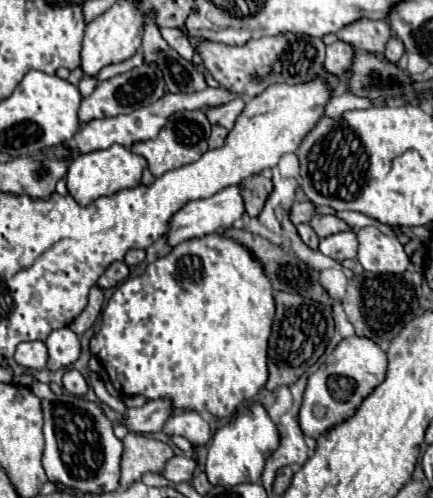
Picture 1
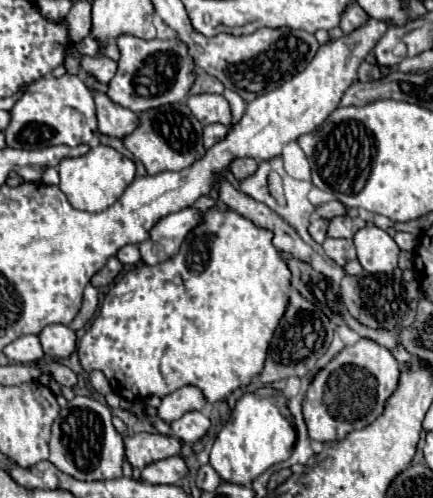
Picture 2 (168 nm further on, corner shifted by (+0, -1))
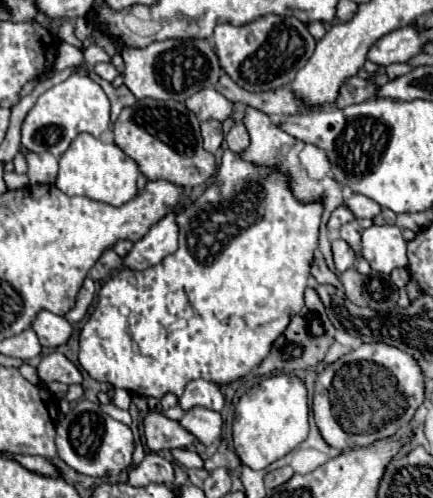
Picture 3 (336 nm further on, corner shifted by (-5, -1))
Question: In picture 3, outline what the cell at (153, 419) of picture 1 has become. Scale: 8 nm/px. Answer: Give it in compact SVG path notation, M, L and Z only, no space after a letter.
M191 380L185 386L183 396L179 398L179 406L185 412L195 406L203 406L203 408L219 412L223 408L223 404L225 404L225 398L221 394L221 388L213 382L207 382L207 380Z

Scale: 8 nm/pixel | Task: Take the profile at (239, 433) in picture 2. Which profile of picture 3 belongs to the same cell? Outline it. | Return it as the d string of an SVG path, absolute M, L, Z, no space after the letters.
M293 374L271 376L249 388L235 408L233 422L233 446L241 464L251 470L263 470L295 450L309 434L307 410L307 390Z

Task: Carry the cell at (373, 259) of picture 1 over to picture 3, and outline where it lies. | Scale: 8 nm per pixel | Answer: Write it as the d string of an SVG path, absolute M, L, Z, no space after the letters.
M371 226L363 232L363 248L361 248L363 258L369 262L369 266L375 272L381 274L391 274L395 268L407 266L407 244L401 236L401 228L399 226Z

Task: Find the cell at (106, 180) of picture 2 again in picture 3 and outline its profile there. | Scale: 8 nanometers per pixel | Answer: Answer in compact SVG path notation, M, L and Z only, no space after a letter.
M79 134L67 152L59 158L59 176L55 186L67 196L87 196L111 206L123 206L137 194L139 166L117 144L101 142L91 134Z

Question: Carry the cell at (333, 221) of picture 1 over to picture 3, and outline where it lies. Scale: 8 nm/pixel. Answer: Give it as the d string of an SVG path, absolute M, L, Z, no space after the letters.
M351 220L341 226L341 238L353 246L353 250L359 254L361 252L361 232L365 228L373 226L373 220Z

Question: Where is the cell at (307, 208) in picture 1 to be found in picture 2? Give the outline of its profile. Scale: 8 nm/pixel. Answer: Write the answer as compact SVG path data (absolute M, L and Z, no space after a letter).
M332 200L332 202L328 202L328 204L322 204L322 206L318 206L318 214L322 216L322 218L334 218L334 216L344 216L346 214L346 206L342 204L342 202L338 202L338 200Z

